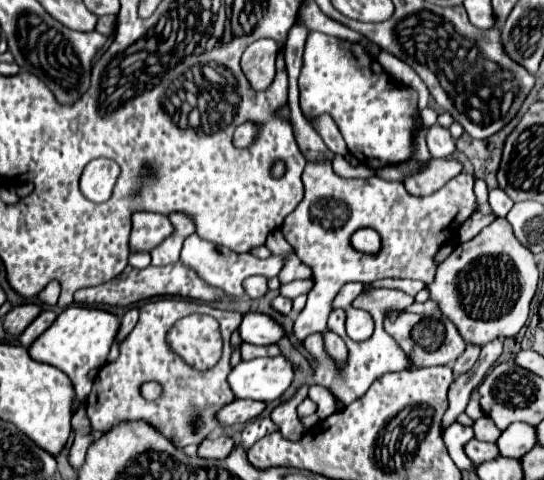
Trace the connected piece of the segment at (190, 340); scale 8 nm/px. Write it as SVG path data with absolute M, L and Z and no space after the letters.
M189 315L179 319L167 331L167 345L189 367L197 371L211 369L221 357L221 333L219 323L207 315Z

